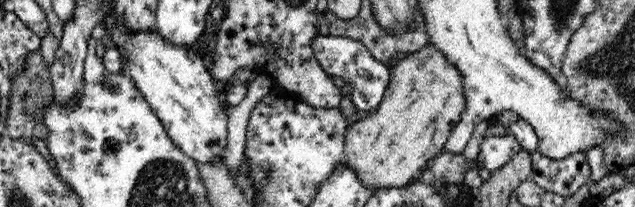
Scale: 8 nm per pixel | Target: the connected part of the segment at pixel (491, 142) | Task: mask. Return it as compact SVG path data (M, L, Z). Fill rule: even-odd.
M513 136L485 137L476 162L492 173L506 165L518 151L521 151L521 146Z

